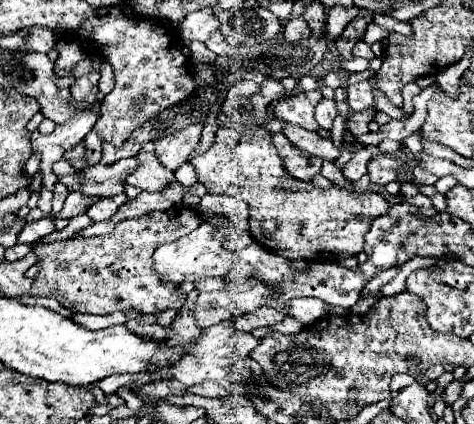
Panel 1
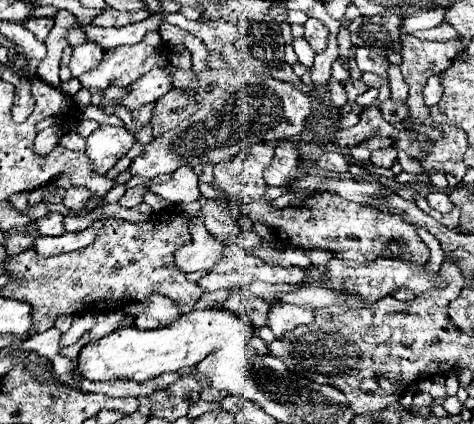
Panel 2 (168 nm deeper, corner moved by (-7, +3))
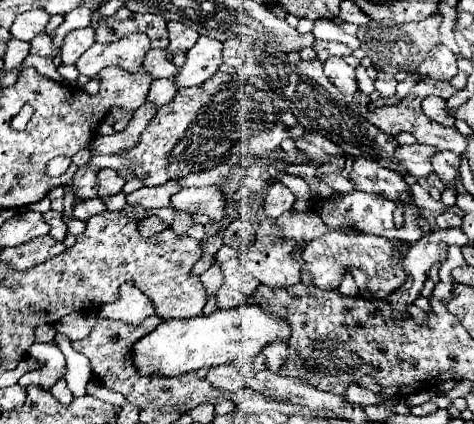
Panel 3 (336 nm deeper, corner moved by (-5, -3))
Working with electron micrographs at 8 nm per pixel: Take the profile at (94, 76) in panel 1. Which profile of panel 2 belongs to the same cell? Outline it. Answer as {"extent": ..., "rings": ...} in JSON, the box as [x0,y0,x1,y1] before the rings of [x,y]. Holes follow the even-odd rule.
{"extent":[70,42,104,78],"rings":[[[86,42],[78,48],[74,48],[72,50],[72,60],[70,60],[72,78],[78,78],[80,74],[98,68],[102,58],[104,58],[104,50],[100,46],[96,46],[94,42]]]}

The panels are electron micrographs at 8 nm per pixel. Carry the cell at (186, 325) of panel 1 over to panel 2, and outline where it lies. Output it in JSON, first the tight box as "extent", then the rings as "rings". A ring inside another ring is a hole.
{"extent":[136,296,182,328],"rings":[[[150,296],[146,312],[136,316],[136,326],[138,328],[162,328],[178,320],[180,314],[182,314],[180,308],[170,298]]]}

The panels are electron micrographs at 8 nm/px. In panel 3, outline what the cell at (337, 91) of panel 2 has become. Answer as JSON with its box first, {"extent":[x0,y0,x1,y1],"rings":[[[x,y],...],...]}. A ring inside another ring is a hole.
{"extent":[324,58,358,94],"rings":[[[328,58],[324,62],[324,74],[344,94],[354,94],[358,90],[356,80],[354,80],[354,68],[348,66],[342,58]]]}

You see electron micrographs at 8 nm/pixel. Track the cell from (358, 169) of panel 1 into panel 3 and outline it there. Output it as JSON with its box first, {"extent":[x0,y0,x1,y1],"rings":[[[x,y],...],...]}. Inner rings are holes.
{"extent":[396,142,438,178],"rings":[[[416,142],[412,146],[400,146],[396,150],[396,158],[400,160],[402,166],[406,166],[406,170],[412,176],[416,176],[416,178],[428,178],[434,172],[432,164],[430,164],[430,158],[434,156],[434,152],[438,152],[438,148]]]}

